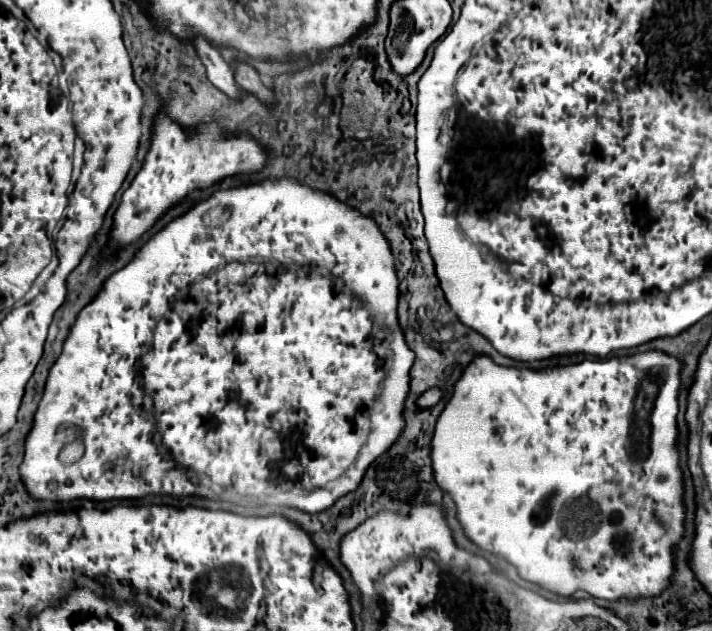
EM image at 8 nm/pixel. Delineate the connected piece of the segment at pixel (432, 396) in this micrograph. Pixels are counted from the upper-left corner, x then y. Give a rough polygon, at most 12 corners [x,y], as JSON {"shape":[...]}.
{"shape":[[431,388],[417,398],[417,408],[431,408],[441,398],[439,388]]}

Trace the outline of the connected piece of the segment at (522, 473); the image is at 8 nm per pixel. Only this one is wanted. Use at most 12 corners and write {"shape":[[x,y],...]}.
{"shape":[[477,356],[463,534],[563,598],[665,592],[683,362]]}

